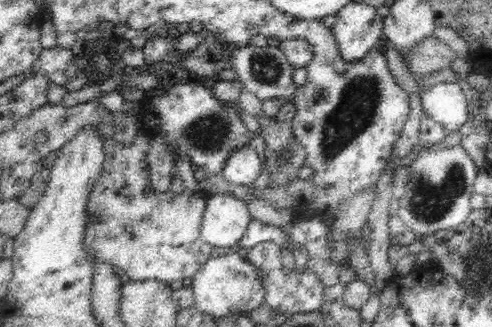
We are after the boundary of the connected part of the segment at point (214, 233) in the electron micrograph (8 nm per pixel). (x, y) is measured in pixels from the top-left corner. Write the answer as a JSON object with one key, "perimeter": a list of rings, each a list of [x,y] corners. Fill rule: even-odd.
{"perimeter":[[[210,193],[201,224],[201,239],[212,247],[230,247],[245,235],[251,216],[245,200],[231,193]]]}

